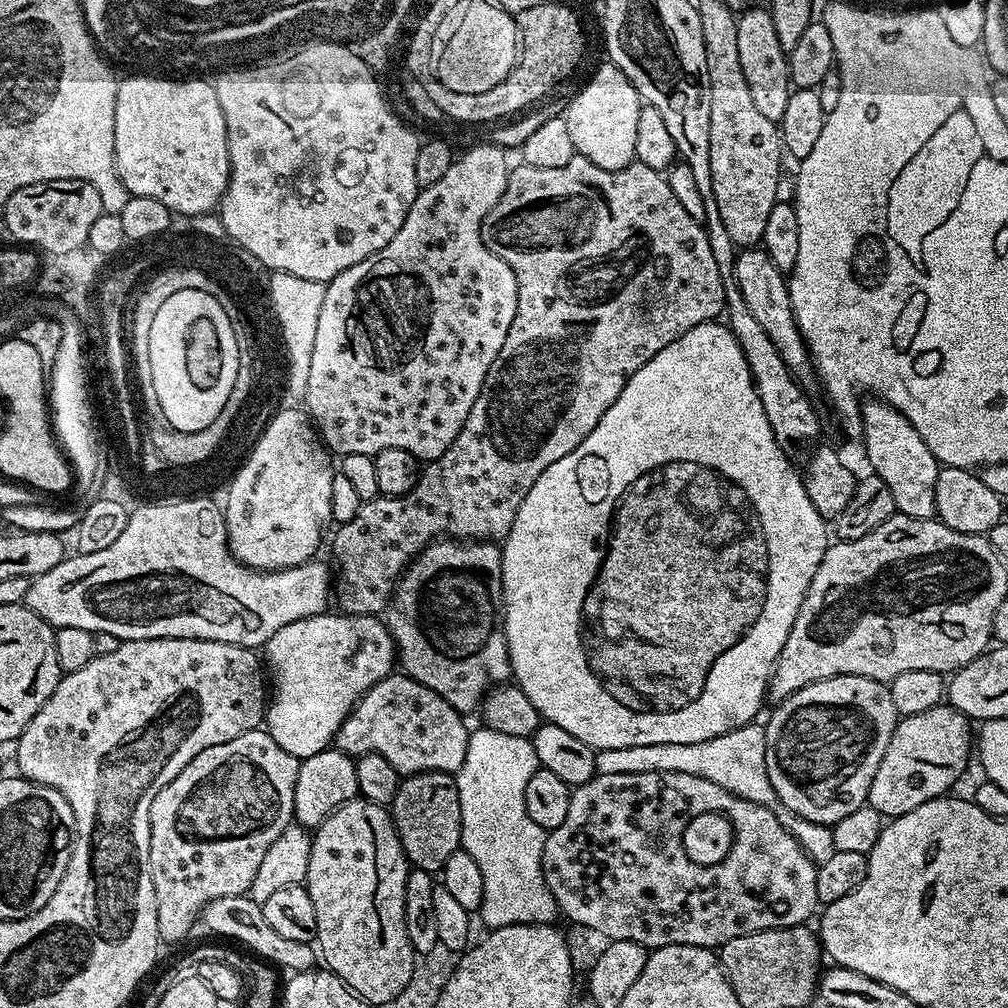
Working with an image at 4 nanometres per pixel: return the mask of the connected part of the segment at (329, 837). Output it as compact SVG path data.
M363 798L347 800L314 830L306 887L310 902L314 902L314 918L318 918L315 943L322 960L328 963L327 971L342 978L345 986L372 1006L398 998L416 968L404 921L404 891L409 871L408 857L400 845L392 813L383 804Z

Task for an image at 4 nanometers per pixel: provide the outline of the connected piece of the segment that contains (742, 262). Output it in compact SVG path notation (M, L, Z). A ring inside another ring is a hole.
M753 246L743 249L736 257L736 278L738 288L746 300L747 309L754 314L754 319L769 335L770 342L777 348L782 362L797 377L803 378L807 372L813 371L814 365L810 359L808 344L804 341L804 335L800 333L798 322L794 318L794 310L788 293L788 282L785 273L770 262L770 258L764 252L763 247Z

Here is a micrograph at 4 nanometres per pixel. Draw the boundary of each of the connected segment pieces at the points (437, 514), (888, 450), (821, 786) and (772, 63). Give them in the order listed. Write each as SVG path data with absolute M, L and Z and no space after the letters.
M577 154L574 158L570 158L570 162L566 162L566 166L557 166L554 170L542 170L542 166L530 166L523 162L517 163L508 173L508 181L506 182L506 190L502 194L502 198L494 210L490 210L490 214L486 214L486 218L480 227L482 234L482 242L494 254L498 254L498 258L502 258L502 262L506 262L506 266L510 266L510 270L514 270L514 278L518 282L518 310L514 314L514 322L510 322L510 331L506 333L506 342L502 342L502 350L498 350L498 358L494 358L494 363L490 365L490 374L486 374L486 382L482 382L482 390L478 394L478 398L474 401L474 407L471 408L470 414L466 418L466 422L462 426L462 430L458 434L458 438L454 438L454 442L450 442L450 450L446 450L446 454L442 454L437 460L427 461L420 469L420 476L416 480L413 488L405 494L405 496L382 496L378 495L372 500L365 500L358 506L358 514L354 514L354 518L350 518L350 522L339 525L332 536L332 556L336 559L336 568L334 564L334 604L337 604L341 613L350 616L380 616L387 609L388 601L391 600L393 592L396 590L396 581L400 575L408 569L409 564L415 560L418 553L423 550L427 544L433 540L441 539L445 536L448 538L459 538L465 542L500 542L507 536L510 526L514 526L517 519L518 508L522 507L527 501L530 490L536 487L536 484L542 479L545 472L551 470L553 466L560 463L562 458L566 458L566 454L573 452L575 448L581 447L586 438L586 434L590 434L590 430L594 430L602 422L602 416L611 408L615 408L616 401L623 397L626 386L632 383L635 376L639 376L642 369L647 368L651 360L656 359L659 352L664 352L666 346L670 346L670 342L681 340L683 336L687 336L690 330L705 327L716 315L720 316L725 311L724 294L721 275L718 274L718 265L714 262L713 251L710 250L710 242L707 241L705 225L701 221L696 220L690 214L690 210L684 209L682 202L678 202L678 198L674 198L674 190L670 190L668 178L664 172L656 172L650 166L639 162L627 164L622 170L602 170L602 166L594 166L594 162L590 162L585 156Z
M868 398L860 404L860 427L864 432L864 452L868 455L871 471L886 482L894 494L894 506L901 516L931 520L936 516L934 486L941 470L940 461L934 458L930 446L922 442L922 434L894 406L879 398Z
M835 676L814 682L802 690L798 690L790 698L779 701L775 705L772 717L766 720L764 729L764 741L766 742L766 774L770 778L770 786L774 786L774 794L777 801L785 804L791 815L800 816L803 820L827 824L829 826L842 822L849 814L854 814L854 810L865 807L870 794L870 782L874 782L874 774L878 774L878 766L882 762L882 754L886 754L886 746L890 746L890 738L894 734L898 723L898 713L894 706L892 689L885 681L871 680L865 676Z
M767 7L748 10L741 11L736 22L742 74L746 74L746 86L750 86L754 106L758 106L765 118L779 122L793 90L792 81L788 79L788 53L782 50L782 42L778 42L771 11Z

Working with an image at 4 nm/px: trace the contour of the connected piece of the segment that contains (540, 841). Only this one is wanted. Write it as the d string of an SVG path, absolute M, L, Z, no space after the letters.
M480 726L477 732L475 729L468 733L466 762L462 762L459 772L455 773L458 798L460 799L460 842L463 851L468 852L470 858L474 858L474 862L478 862L478 870L482 870L482 906L478 916L479 919L484 919L485 929L488 930L510 926L511 924L550 924L557 919L555 916L558 916L556 899L554 894L550 894L550 886L546 886L546 878L542 870L542 850L544 849L546 832L545 829L538 826L538 822L534 822L534 818L530 818L530 814L526 814L526 782L530 782L530 778L539 767L540 763L529 737L514 737L487 726Z

